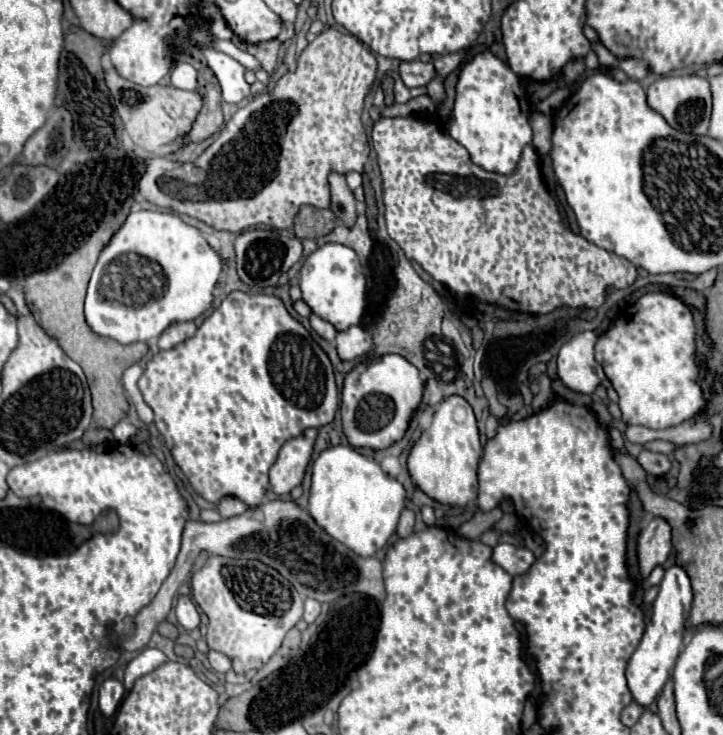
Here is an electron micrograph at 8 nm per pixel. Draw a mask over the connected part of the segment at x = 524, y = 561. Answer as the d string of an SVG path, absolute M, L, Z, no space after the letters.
M496 544L492 548L492 562L502 566L508 574L518 576L524 574L534 564L534 554L528 548L514 546L514 544Z

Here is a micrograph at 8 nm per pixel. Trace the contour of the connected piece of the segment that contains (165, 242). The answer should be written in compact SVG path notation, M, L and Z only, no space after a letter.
M130 212L124 226L112 234L112 242L108 242L108 246L104 246L100 252L100 258L92 270L84 302L84 316L90 330L98 336L112 338L120 344L146 342L150 338L158 338L172 322L194 320L208 310L214 300L220 274L222 260L218 252L200 236L196 228L184 224L178 216L168 212Z

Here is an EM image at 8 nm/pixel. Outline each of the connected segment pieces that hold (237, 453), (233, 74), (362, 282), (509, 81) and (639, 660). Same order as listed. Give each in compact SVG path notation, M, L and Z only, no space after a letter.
M230 292L188 342L152 356L138 388L154 412L154 424L166 448L192 488L208 502L234 496L252 508L264 502L270 488L268 470L276 462L280 446L300 436L306 428L320 428L332 422L338 408L334 370L326 352L288 314L282 300L266 294Z
M204 48L204 56L222 86L224 102L238 104L240 100L244 100L250 94L250 84L244 80L244 66L240 62L236 62L228 54L216 52L212 48Z
M324 244L312 252L300 270L302 300L322 320L330 322L338 332L358 324L366 308L366 278L356 252L342 244Z
M486 50L468 62L460 72L456 86L456 104L448 132L468 150L474 164L482 166L488 172L512 174L520 160L522 148L532 142L528 116L530 100L520 86L520 78L490 50Z
M670 566L660 582L660 592L652 604L652 618L644 630L644 636L634 650L628 670L626 670L626 680L628 688L634 696L634 700L642 706L650 706L656 696L660 694L664 682L670 676L670 670L676 664L676 658L680 654L680 646L686 636L686 620L690 614L690 604L692 604L692 586L686 570L682 566Z

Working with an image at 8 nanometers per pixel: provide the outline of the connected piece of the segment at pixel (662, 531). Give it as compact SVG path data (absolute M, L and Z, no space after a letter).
M650 518L638 538L638 562L642 578L646 578L654 566L664 564L672 550L672 526L664 518Z

